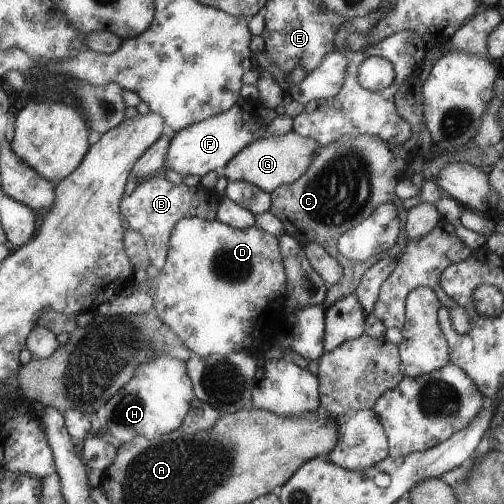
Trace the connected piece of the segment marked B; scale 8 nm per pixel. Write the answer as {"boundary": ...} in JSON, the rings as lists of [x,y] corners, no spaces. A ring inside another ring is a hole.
{"boundary":[[[159,173],[139,181],[134,192],[130,196],[124,196],[122,210],[128,228],[142,234],[150,263],[156,266],[156,269],[162,270],[170,253],[171,234],[178,223],[185,217],[197,217],[206,221],[216,220],[218,200],[220,198],[214,190],[206,192],[206,188],[201,186],[188,187],[183,183],[172,184],[167,177]]]}

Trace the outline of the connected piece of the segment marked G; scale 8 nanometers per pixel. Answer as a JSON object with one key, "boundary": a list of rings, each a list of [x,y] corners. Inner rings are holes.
{"boundary":[[[294,130],[283,136],[268,134],[240,150],[240,153],[224,166],[223,176],[227,181],[244,181],[257,185],[260,190],[271,194],[280,186],[299,181],[310,169],[318,149],[319,143],[316,140],[298,135]]]}

